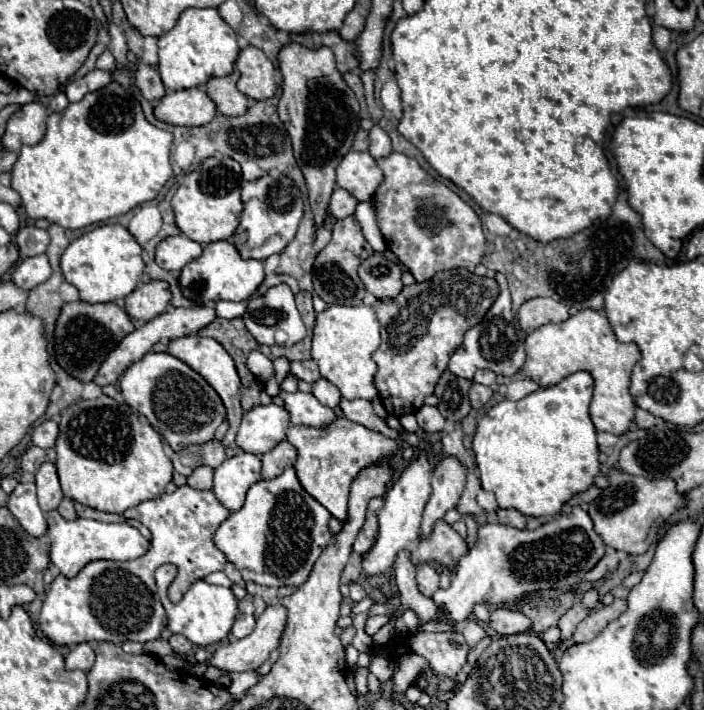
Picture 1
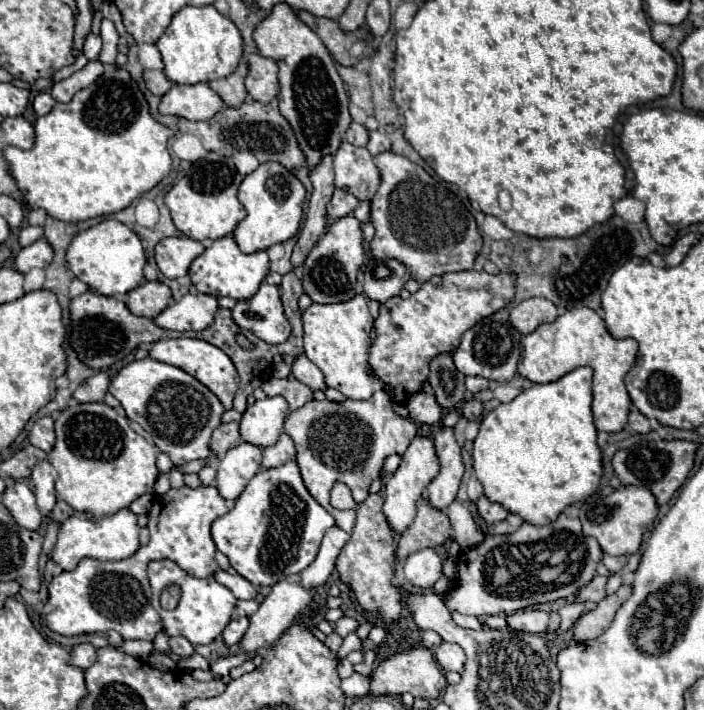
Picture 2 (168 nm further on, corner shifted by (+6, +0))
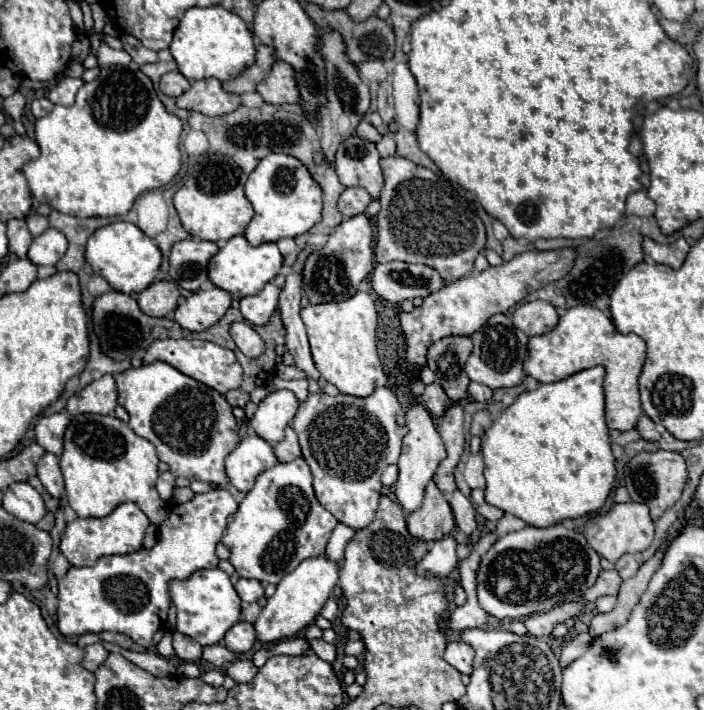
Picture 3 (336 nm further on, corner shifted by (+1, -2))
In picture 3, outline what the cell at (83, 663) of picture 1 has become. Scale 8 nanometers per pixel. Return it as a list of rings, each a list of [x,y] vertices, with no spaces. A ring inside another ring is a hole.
[[[91,644],[91,646],[85,646],[85,658],[83,658],[81,666],[93,672],[93,670],[97,670],[97,668],[105,662],[107,656],[109,656],[109,652],[103,648],[103,644]]]

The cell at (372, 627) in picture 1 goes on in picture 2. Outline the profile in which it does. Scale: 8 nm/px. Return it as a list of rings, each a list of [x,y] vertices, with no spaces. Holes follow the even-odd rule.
[[[355,632],[349,633],[344,639],[342,646],[337,651],[337,658],[345,658],[350,652],[361,650],[362,641],[356,636]]]

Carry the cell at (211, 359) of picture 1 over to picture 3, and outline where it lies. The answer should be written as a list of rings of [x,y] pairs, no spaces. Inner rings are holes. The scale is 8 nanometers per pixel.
[[[155,340],[149,348],[147,354],[143,356],[145,364],[151,364],[155,360],[163,360],[171,364],[173,368],[179,368],[179,372],[187,372],[187,376],[195,376],[195,380],[207,384],[209,388],[215,388],[219,394],[227,394],[229,390],[235,390],[243,382],[243,370],[241,364],[237,362],[233,350],[223,348],[213,342],[205,340]]]

